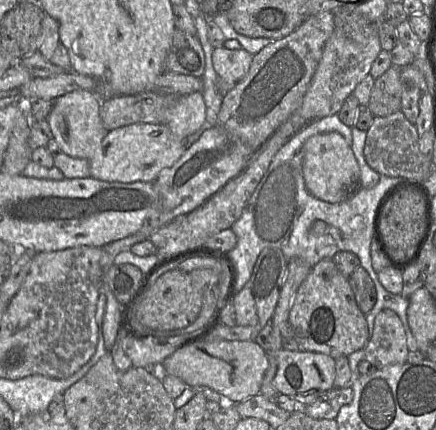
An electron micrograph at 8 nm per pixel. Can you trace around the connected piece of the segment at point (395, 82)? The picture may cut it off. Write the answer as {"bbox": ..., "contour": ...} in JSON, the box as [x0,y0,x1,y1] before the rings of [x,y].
{"bbox":[368,65,401,117],"contour":[[[392,65],[375,79],[368,104],[375,117],[385,117],[401,110],[400,68]]]}

